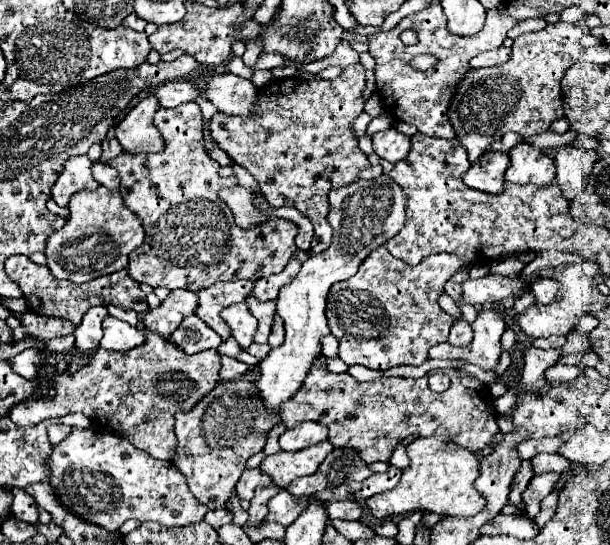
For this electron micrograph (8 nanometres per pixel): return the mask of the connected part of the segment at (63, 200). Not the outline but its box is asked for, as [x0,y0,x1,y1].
[51,155,99,209]

